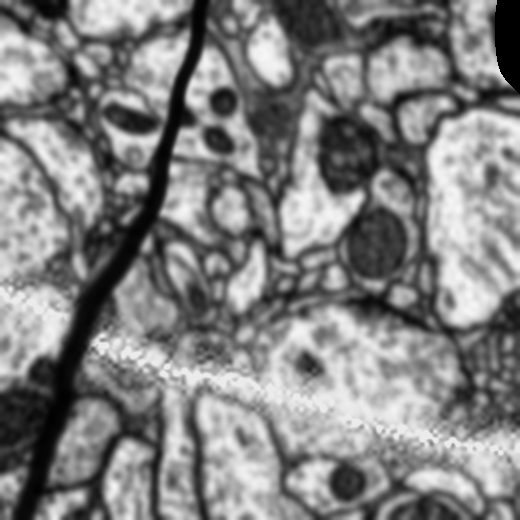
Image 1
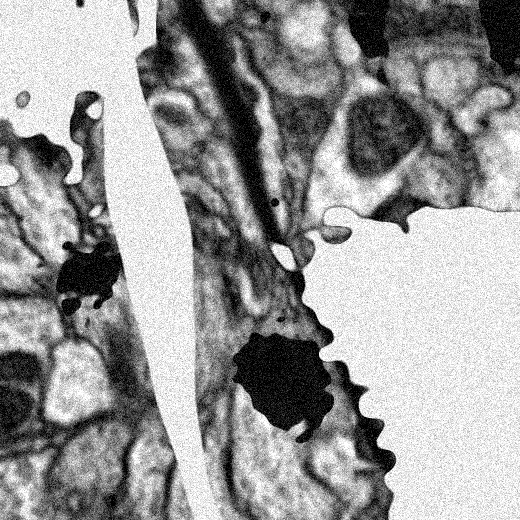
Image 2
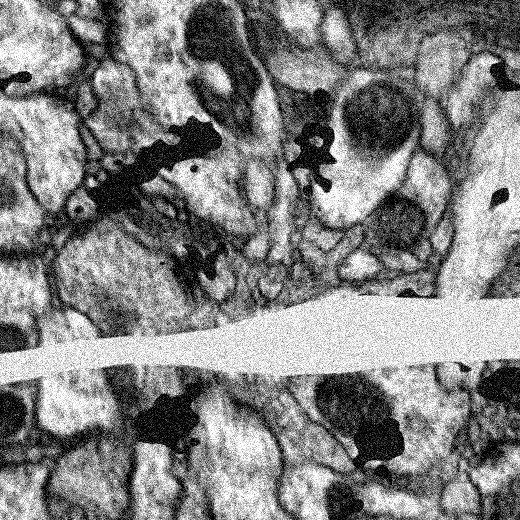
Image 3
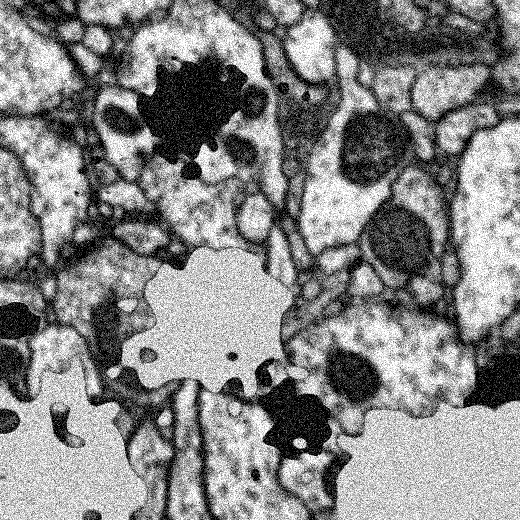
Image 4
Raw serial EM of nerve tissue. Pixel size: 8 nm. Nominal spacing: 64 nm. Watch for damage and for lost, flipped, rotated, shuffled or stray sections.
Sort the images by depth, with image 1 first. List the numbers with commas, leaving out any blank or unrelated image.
1, 4, 2, 3

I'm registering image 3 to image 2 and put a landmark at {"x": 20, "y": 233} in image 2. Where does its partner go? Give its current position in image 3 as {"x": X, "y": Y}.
{"x": 24, "y": 171}

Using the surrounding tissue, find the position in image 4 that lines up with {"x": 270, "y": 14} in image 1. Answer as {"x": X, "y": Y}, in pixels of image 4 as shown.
{"x": 316, "y": 17}

